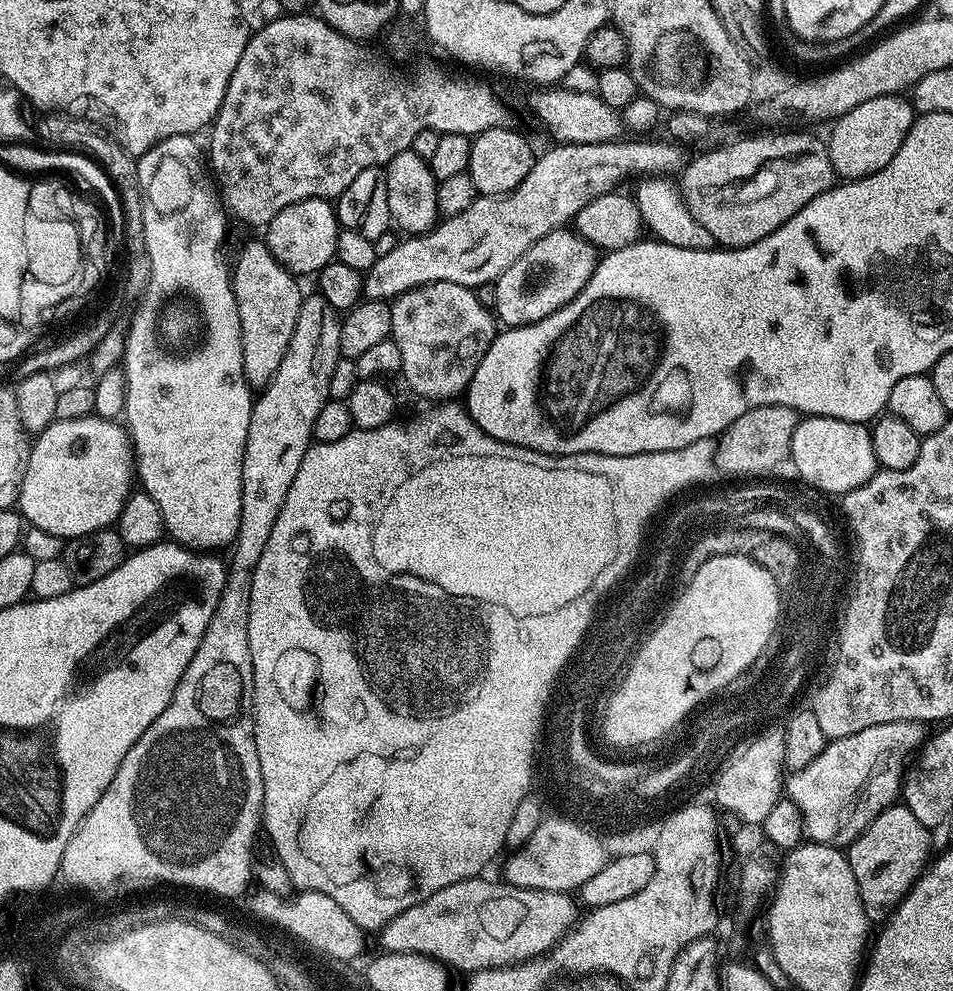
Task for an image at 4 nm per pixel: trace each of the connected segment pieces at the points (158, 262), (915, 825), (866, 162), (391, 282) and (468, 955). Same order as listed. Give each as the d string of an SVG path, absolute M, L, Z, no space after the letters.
M175 136L174 138L166 138L162 143L156 144L148 153L139 157L138 178L140 179L140 188L143 192L144 201L144 224L146 238L146 254L148 255L148 276L143 281L142 288L144 293L140 296L140 301L136 304L136 309L130 312L130 322L128 337L125 339L125 352L122 361L122 371L126 380L126 406L122 417L123 423L126 425L126 431L132 441L132 451L134 453L134 472L138 477L138 484L143 491L150 494L150 498L154 498L154 502L158 502L158 506L162 510L162 518L164 519L164 531L175 543L184 545L185 548L195 548L197 550L220 550L223 544L231 545L235 541L238 530L240 529L240 511L242 510L242 458L246 450L246 434L250 430L250 416L252 414L252 406L254 403L254 392L248 383L248 379L244 376L244 355L242 354L242 322L238 318L238 302L236 295L232 289L232 268L230 260L224 257L224 239L228 236L228 220L229 213L226 211L224 201L218 191L218 185L210 175L209 165L206 163L205 153L195 144L192 136Z
M893 802L876 815L854 843L847 845L850 870L854 870L858 894L869 921L883 921L920 879L933 855L932 836L930 829L922 826L903 802Z
M900 94L870 98L870 102L862 102L862 106L854 106L854 110L837 116L831 125L832 133L826 136L830 162L837 177L845 181L861 180L882 170L898 154L898 146L908 137L913 119L911 103Z
M621 138L610 144L561 144L557 143L556 148L552 148L549 152L540 152L536 157L534 166L530 170L530 174L526 174L526 178L522 178L522 182L512 192L506 193L505 196L482 196L477 195L476 200L468 207L462 210L462 214L454 214L453 216L441 219L436 227L431 228L423 234L412 234L407 238L401 239L394 246L394 250L390 250L390 254L385 256L377 256L374 266L369 272L364 273L364 294L369 300L386 300L393 301L396 297L401 296L404 292L414 290L423 284L433 284L434 282L458 282L462 286L470 289L477 289L482 284L491 284L510 266L514 266L514 262L518 262L518 258L522 258L522 254L526 254L526 250L530 250L530 246L534 246L534 242L538 242L542 238L546 238L546 234L563 229L567 222L575 221L578 210L582 210L582 206L586 206L586 202L594 202L594 198L602 198L602 194L617 191L619 182L623 176L657 176L659 174L672 174L668 172L679 173L685 167L686 156L680 153L680 148L676 144L666 144L660 140L628 140L629 138Z
M485 878L463 880L438 894L430 894L424 904L402 910L384 928L379 929L381 949L398 954L416 954L438 960L449 969L471 974L487 968L506 968L510 964L523 964L525 960L543 957L577 923L578 904L569 893L519 888L507 882L491 884Z

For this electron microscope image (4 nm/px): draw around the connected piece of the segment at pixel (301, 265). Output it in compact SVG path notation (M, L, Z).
M303 200L286 206L266 226L266 243L281 265L297 277L315 274L336 255L338 234L342 231L335 207L326 200Z

